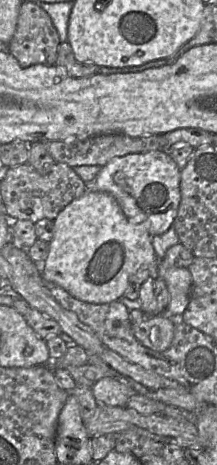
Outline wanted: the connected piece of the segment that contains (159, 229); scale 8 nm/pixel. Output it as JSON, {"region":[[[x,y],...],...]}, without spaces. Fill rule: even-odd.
{"region":[[[153,150],[112,158],[101,167],[95,179],[86,184],[86,190],[91,189],[111,194],[131,223],[143,225],[151,236],[155,236],[166,232],[173,225],[181,200],[180,180],[181,169],[169,153]]]}

